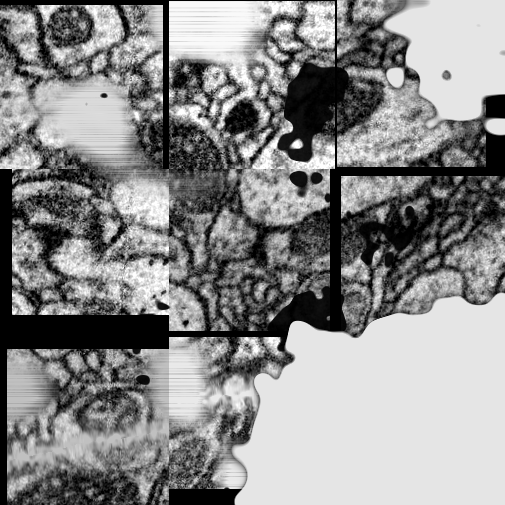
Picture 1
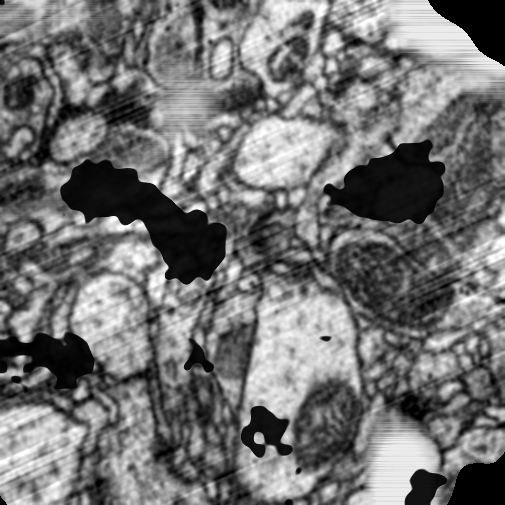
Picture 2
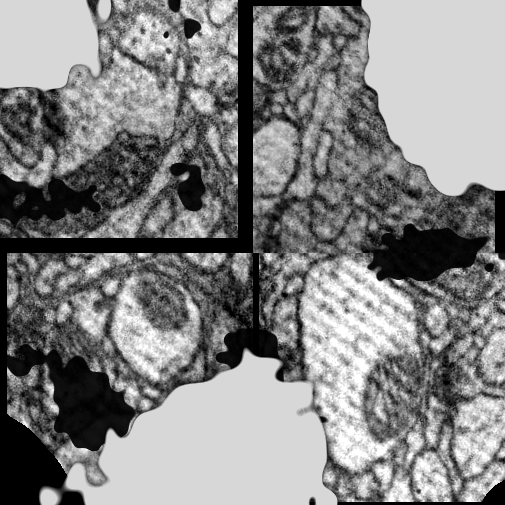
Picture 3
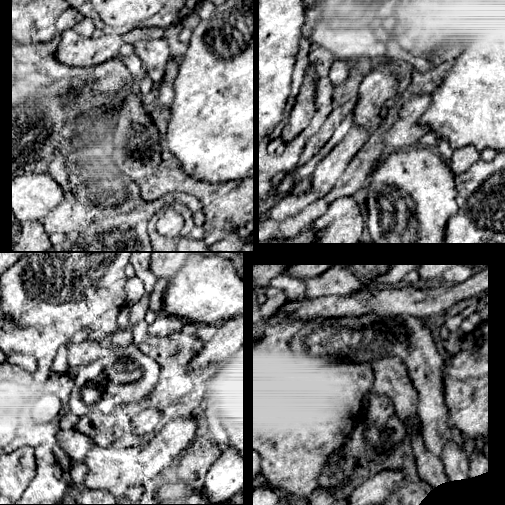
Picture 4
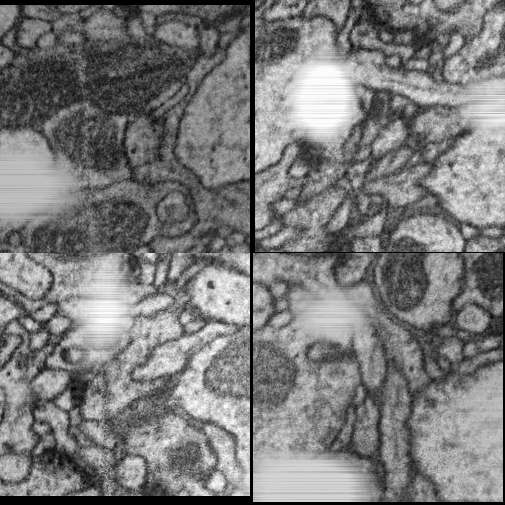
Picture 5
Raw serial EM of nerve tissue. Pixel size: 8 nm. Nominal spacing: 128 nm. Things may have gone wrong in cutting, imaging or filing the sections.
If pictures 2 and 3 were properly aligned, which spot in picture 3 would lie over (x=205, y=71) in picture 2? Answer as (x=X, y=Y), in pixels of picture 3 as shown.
(x=200, y=60)

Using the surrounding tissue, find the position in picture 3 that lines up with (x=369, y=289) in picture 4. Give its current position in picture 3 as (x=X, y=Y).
(x=125, y=259)

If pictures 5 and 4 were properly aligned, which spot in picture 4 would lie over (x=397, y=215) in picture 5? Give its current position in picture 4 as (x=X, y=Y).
(x=384, y=169)

